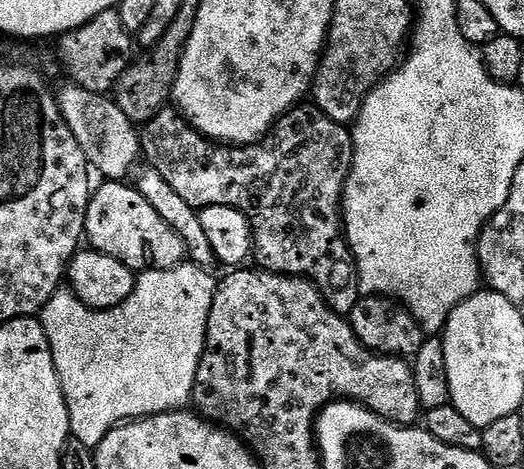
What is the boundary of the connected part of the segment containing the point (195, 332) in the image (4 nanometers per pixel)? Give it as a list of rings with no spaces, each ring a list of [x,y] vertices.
[[[191,261],[179,263],[174,269],[139,272],[134,285],[134,293],[130,293],[130,297],[126,297],[126,301],[122,301],[122,305],[105,311],[90,309],[82,301],[78,301],[75,293],[70,289],[61,289],[54,293],[54,297],[50,297],[50,301],[41,309],[38,318],[46,333],[46,341],[50,341],[50,353],[54,357],[54,369],[58,373],[58,381],[62,385],[62,393],[70,417],[71,438],[75,442],[94,449],[106,437],[106,433],[110,433],[115,427],[137,419],[146,419],[149,415],[161,415],[164,411],[175,411],[183,408],[191,400],[198,365],[204,352],[204,338],[208,328],[210,305],[214,301],[214,293],[216,292],[217,280],[212,279],[212,274],[211,270],[199,267],[197,263]]]

